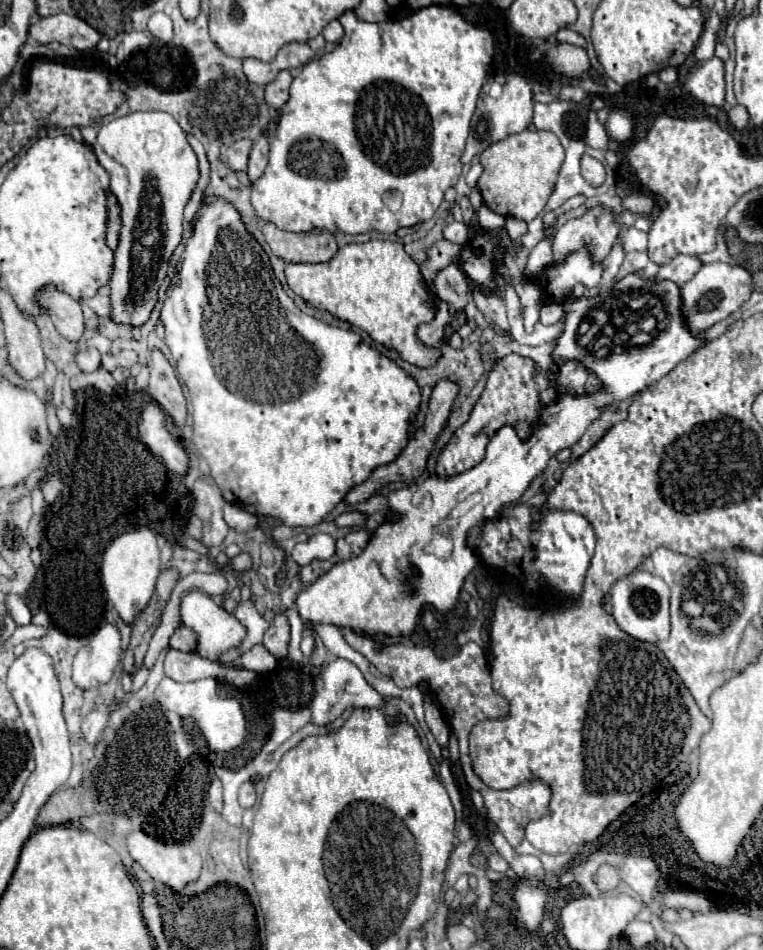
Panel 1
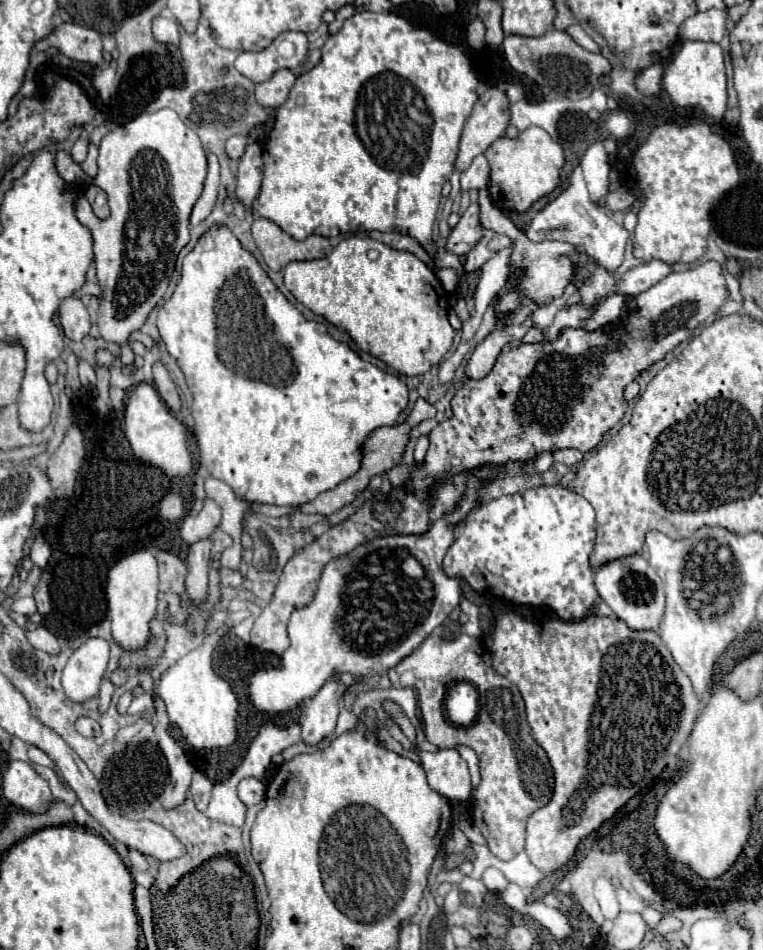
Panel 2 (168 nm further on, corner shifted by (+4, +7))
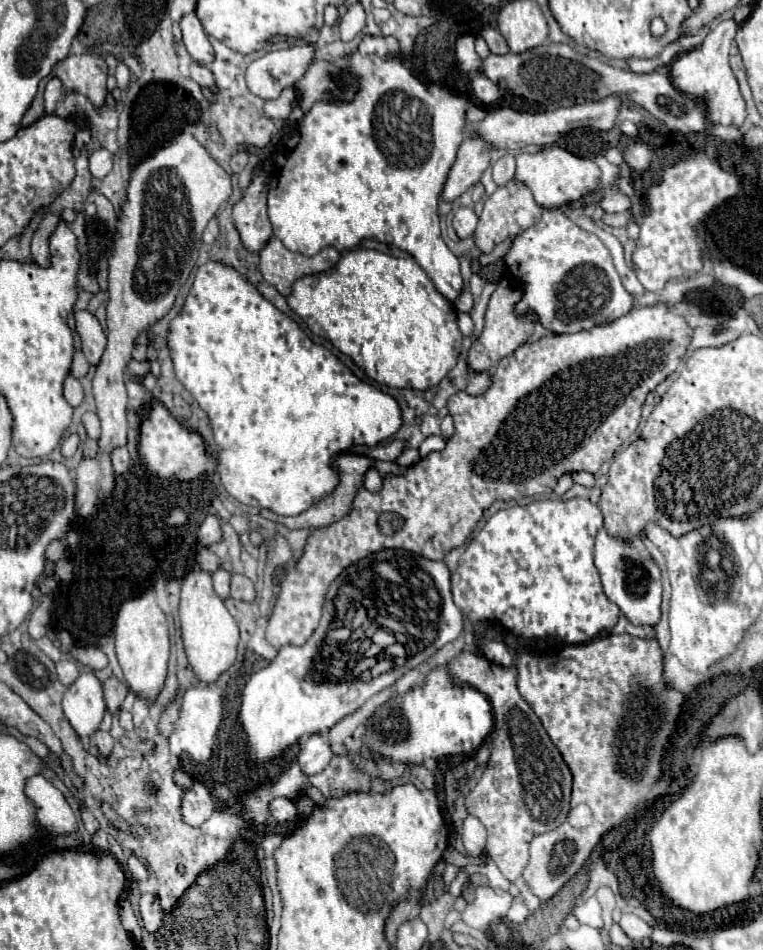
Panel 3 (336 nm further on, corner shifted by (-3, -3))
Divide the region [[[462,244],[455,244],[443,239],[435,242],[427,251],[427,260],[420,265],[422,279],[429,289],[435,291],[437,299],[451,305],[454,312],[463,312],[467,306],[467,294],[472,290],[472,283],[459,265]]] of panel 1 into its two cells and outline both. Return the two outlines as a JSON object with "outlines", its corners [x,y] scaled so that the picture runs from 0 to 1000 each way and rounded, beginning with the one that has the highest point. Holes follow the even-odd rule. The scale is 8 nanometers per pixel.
{"outlines":[[[[581,252],[570,255],[560,264],[560,274],[550,279],[553,294],[562,304],[570,306],[569,293],[573,285],[581,284],[590,278],[602,278],[606,257],[596,257]]],[[[590,278],[573,285],[569,293],[573,315],[591,321],[595,328],[607,328],[612,322],[612,309],[619,305],[619,298],[602,278]]]]}

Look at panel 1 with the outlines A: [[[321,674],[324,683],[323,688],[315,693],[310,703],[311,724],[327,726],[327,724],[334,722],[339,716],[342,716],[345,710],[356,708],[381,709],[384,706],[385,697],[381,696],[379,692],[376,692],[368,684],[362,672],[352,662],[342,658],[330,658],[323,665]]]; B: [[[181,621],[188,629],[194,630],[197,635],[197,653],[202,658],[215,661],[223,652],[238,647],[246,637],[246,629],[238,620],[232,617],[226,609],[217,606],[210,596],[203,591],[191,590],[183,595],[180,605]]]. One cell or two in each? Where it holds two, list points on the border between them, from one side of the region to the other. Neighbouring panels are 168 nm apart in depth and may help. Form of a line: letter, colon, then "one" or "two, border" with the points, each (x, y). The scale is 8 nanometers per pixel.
A: one
B: one

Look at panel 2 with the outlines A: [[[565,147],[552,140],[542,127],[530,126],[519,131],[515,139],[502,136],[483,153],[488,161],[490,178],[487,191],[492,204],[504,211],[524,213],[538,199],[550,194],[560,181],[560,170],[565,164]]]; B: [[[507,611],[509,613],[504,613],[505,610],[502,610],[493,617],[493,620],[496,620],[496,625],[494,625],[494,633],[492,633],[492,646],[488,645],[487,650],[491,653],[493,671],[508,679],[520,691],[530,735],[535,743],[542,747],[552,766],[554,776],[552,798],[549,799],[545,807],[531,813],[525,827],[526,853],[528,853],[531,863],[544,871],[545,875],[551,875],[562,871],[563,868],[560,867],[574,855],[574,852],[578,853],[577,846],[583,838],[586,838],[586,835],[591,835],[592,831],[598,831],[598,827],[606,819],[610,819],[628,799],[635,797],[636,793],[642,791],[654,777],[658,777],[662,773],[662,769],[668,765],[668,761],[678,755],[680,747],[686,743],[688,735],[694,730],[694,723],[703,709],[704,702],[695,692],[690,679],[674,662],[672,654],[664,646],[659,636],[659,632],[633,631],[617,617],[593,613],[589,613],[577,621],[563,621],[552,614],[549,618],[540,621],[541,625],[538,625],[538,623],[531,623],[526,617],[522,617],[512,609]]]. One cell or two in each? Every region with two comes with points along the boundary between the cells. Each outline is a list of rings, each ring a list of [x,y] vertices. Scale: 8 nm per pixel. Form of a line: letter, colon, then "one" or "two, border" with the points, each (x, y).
A: one
B: one

